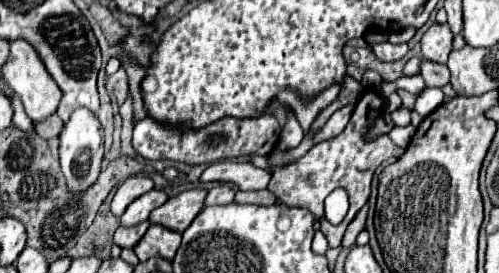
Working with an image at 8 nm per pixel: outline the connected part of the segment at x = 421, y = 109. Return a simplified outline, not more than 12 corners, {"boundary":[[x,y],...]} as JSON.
{"boundary":[[426,87],[416,97],[418,115],[426,117],[444,101],[442,89]]}

